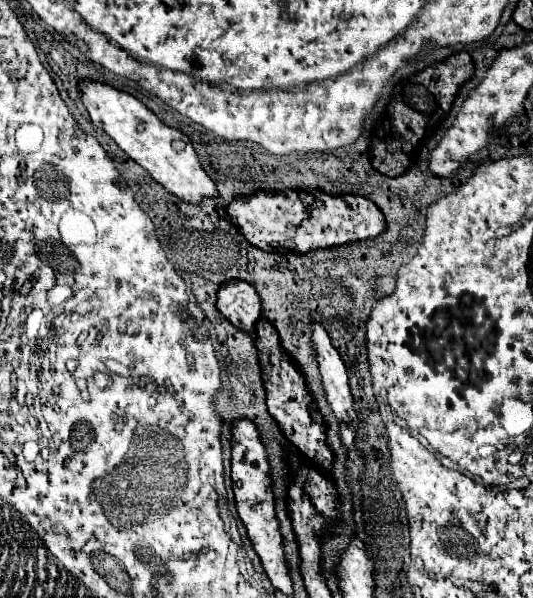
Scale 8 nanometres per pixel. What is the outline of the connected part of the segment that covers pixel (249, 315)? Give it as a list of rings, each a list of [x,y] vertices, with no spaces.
[[[230,280],[218,288],[216,308],[240,330],[254,332],[256,322],[262,318],[260,296],[254,286],[244,280]]]

